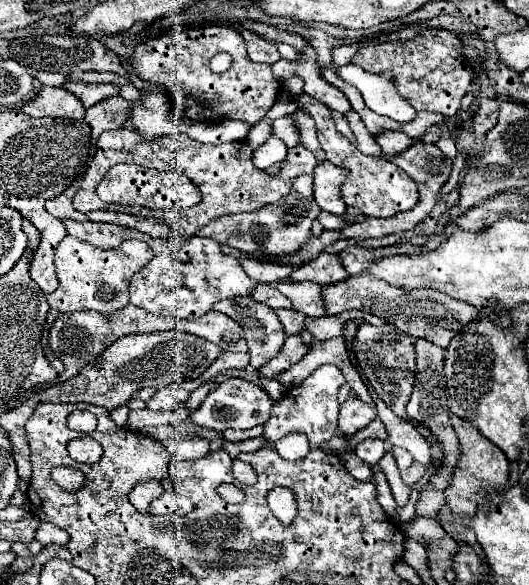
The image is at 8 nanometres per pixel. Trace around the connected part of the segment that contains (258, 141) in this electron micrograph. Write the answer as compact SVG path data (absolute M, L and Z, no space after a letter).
M260 119L260 121L250 129L250 135L248 135L250 147L252 147L252 149L260 147L270 135L272 135L272 123L270 123L268 119Z

